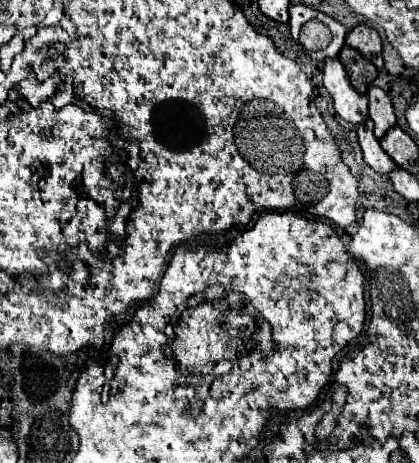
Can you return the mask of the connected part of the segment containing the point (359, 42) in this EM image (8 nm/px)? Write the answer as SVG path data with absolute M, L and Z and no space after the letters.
M368 25L354 27L346 37L346 45L358 49L364 57L368 57L372 63L382 67L382 41L372 27Z

